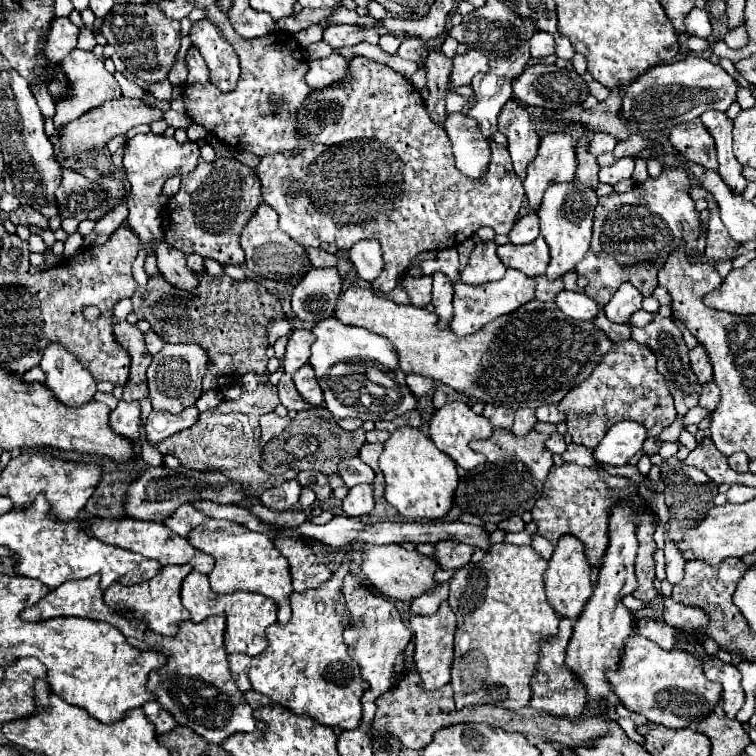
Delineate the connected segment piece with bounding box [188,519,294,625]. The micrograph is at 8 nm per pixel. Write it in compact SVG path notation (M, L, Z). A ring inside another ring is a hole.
M208 519L208 523L200 525L188 541L212 555L216 559L214 571L208 575L214 593L236 593L236 591L252 591L262 593L278 603L278 621L286 625L290 619L290 595L292 595L292 579L286 557L276 549L272 537L264 537L264 533L254 533L240 523L226 519Z

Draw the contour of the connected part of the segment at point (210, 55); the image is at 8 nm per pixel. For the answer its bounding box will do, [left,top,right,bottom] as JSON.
[190,21,240,93]

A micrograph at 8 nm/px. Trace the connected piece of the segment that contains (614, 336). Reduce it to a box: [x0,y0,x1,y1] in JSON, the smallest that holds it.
[594,311,632,343]

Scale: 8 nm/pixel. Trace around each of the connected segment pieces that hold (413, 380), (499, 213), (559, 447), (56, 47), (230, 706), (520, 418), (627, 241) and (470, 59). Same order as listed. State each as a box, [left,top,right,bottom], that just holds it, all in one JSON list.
[[406,373,436,397],[256,57,524,295],[546,435,566,455],[44,17,80,63],[148,615,266,745],[512,409,536,437],[576,167,700,307],[452,49,490,87]]

